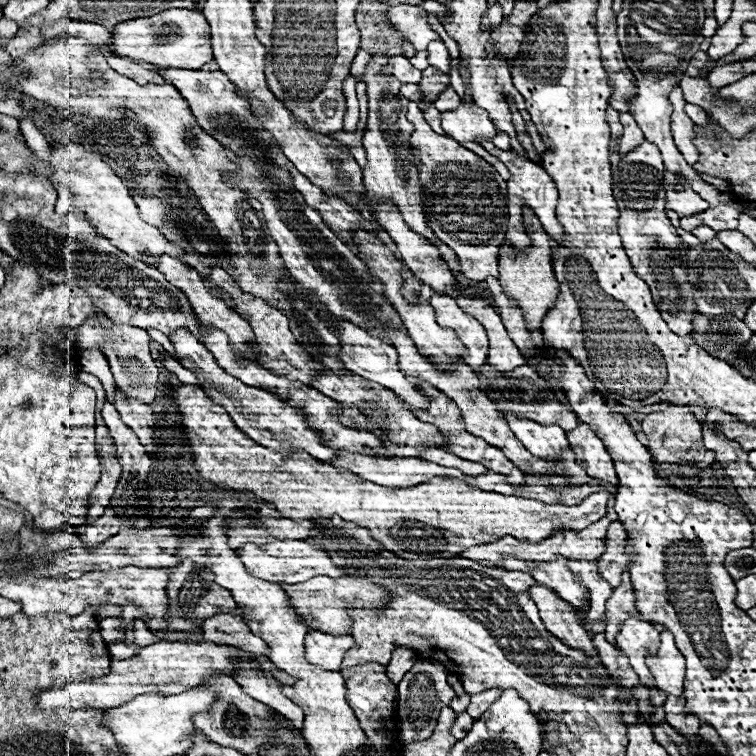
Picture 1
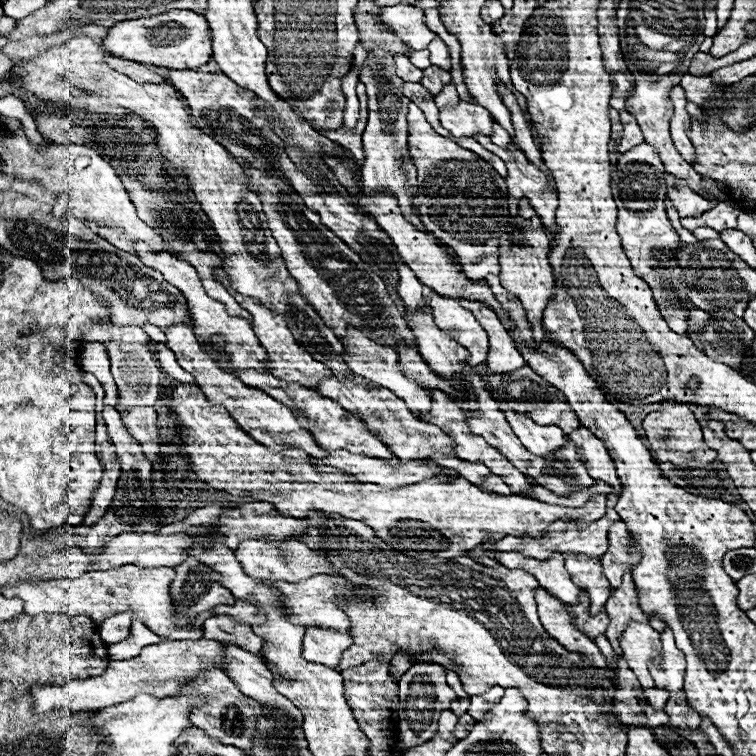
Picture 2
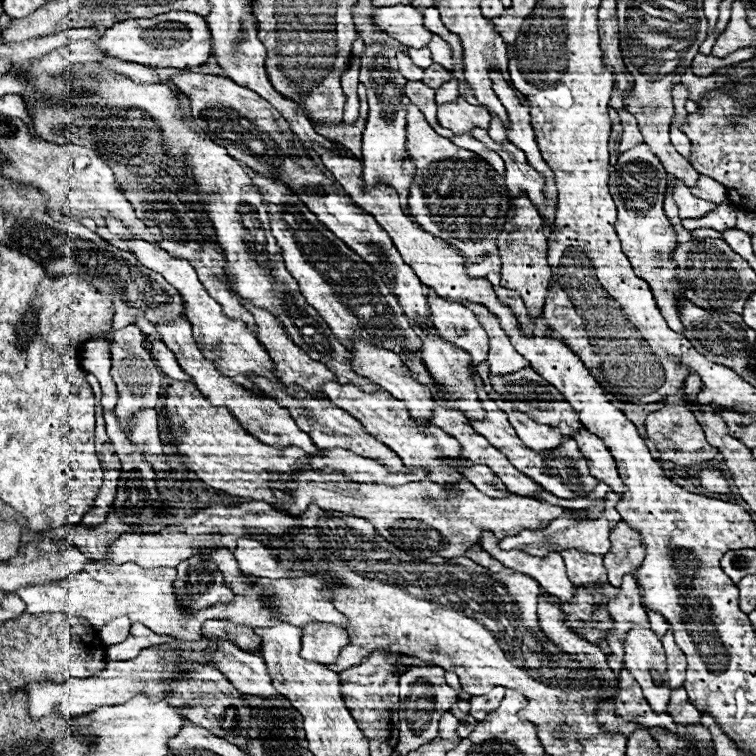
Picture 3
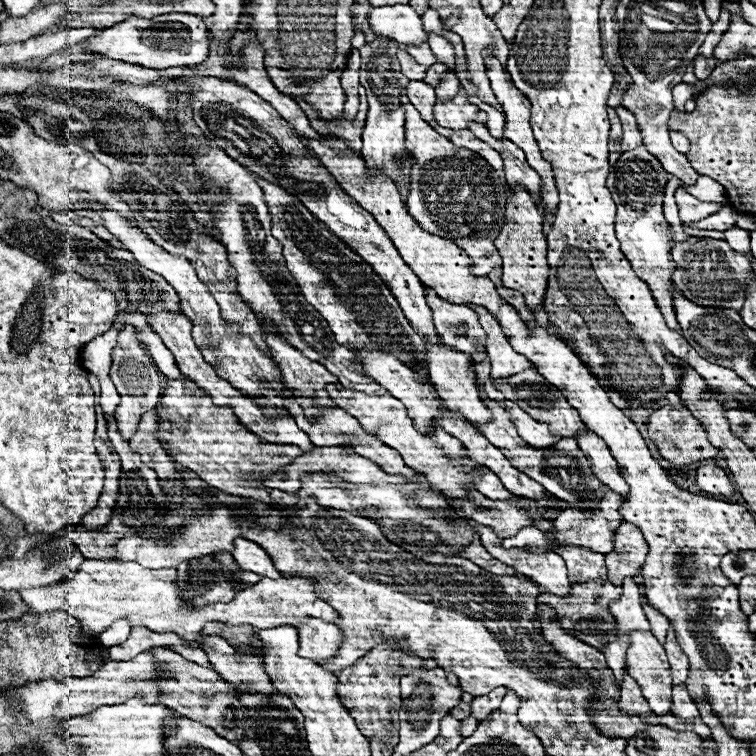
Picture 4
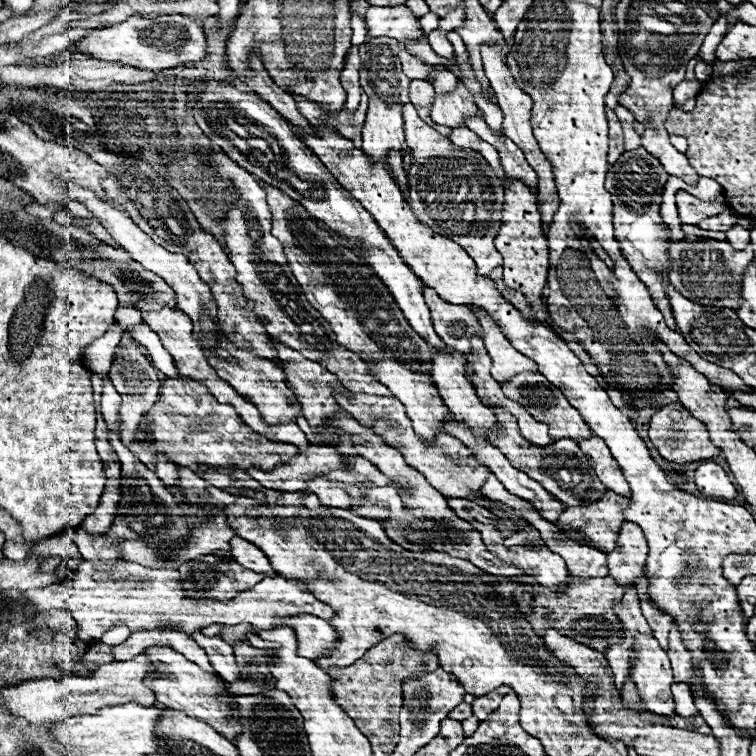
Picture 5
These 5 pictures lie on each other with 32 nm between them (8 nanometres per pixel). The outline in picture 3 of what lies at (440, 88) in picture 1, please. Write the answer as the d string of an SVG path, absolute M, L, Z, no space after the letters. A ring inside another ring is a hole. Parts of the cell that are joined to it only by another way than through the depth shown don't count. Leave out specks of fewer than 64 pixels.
M440 66L440 70L424 70L424 84L428 86L428 88L432 88L432 90L438 90L444 82L448 82L450 80L450 72L448 70L444 70L442 66Z

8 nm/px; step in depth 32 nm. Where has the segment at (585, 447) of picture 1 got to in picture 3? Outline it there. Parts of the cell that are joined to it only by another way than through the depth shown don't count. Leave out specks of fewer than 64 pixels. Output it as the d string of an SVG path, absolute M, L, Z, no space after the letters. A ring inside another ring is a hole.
M586 428L578 430L572 434L572 438L578 442L578 450L582 452L582 456L588 460L588 468L590 468L590 474L598 480L602 480L604 484L608 484L614 492L622 494L626 492L620 476L618 476L618 470L616 470L616 464L614 464L614 458L610 456L608 448L604 446L604 442L590 434Z

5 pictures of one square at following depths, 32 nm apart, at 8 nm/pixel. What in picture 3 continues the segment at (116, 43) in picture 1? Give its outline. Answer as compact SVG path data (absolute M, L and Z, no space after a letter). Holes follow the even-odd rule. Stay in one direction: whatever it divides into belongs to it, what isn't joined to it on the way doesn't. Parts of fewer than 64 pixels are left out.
M168 12L154 18L132 18L116 22L96 42L98 48L110 56L126 62L136 62L154 68L194 68L210 58L210 30L204 16L194 12Z

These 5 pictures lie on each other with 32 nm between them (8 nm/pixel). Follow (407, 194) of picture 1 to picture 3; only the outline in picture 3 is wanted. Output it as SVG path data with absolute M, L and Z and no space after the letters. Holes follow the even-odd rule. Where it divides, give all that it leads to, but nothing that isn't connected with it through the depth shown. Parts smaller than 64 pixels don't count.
M382 44L366 46L362 56L360 82L366 86L368 104L370 104L368 122L362 134L362 154L364 154L362 178L366 186L376 186L376 184L392 186L400 196L402 210L410 216L408 196L410 196L410 186L414 184L414 172L404 172L408 150L406 150L406 110L402 110L402 106L410 104L410 100L404 96L406 80L398 74L398 64L394 56L396 50L386 48Z

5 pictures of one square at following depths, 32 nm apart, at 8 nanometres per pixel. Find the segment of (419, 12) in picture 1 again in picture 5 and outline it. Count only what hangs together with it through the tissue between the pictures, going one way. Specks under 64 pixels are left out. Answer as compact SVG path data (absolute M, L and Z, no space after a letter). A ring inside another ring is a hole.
M404 4L398 6L370 6L366 12L366 24L372 38L388 36L398 42L424 38L420 18Z

